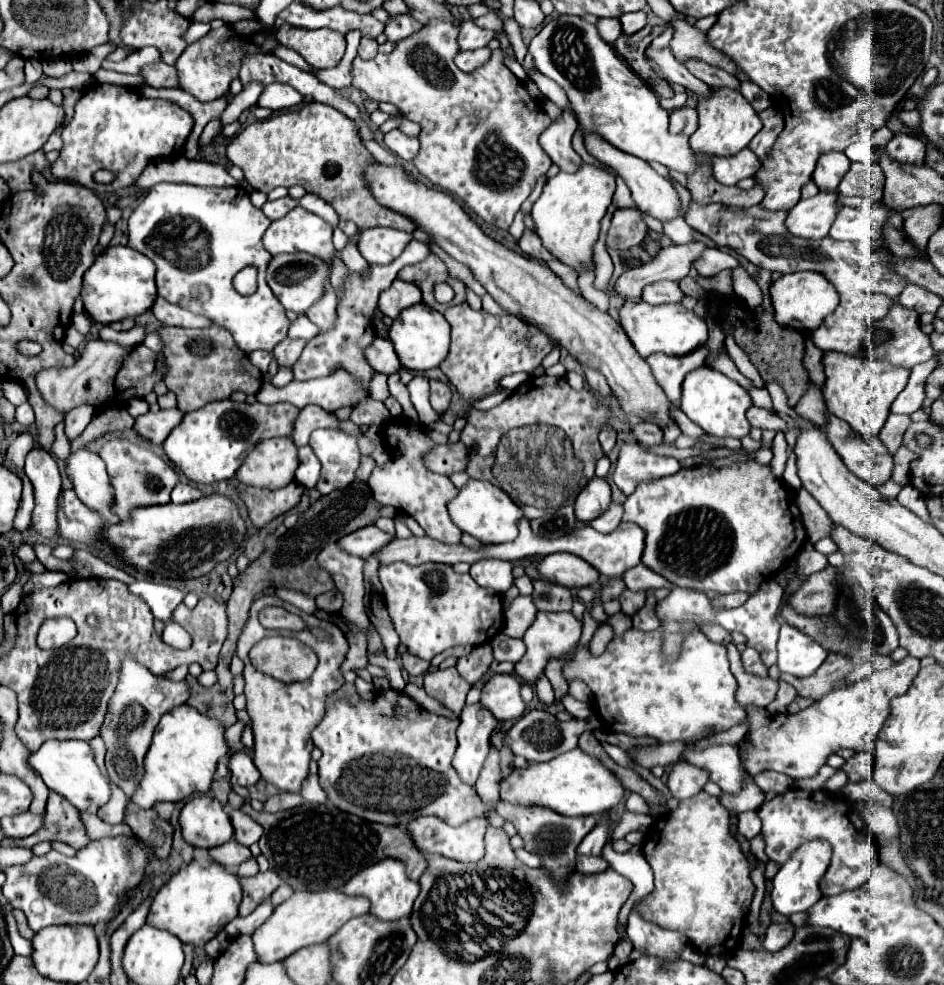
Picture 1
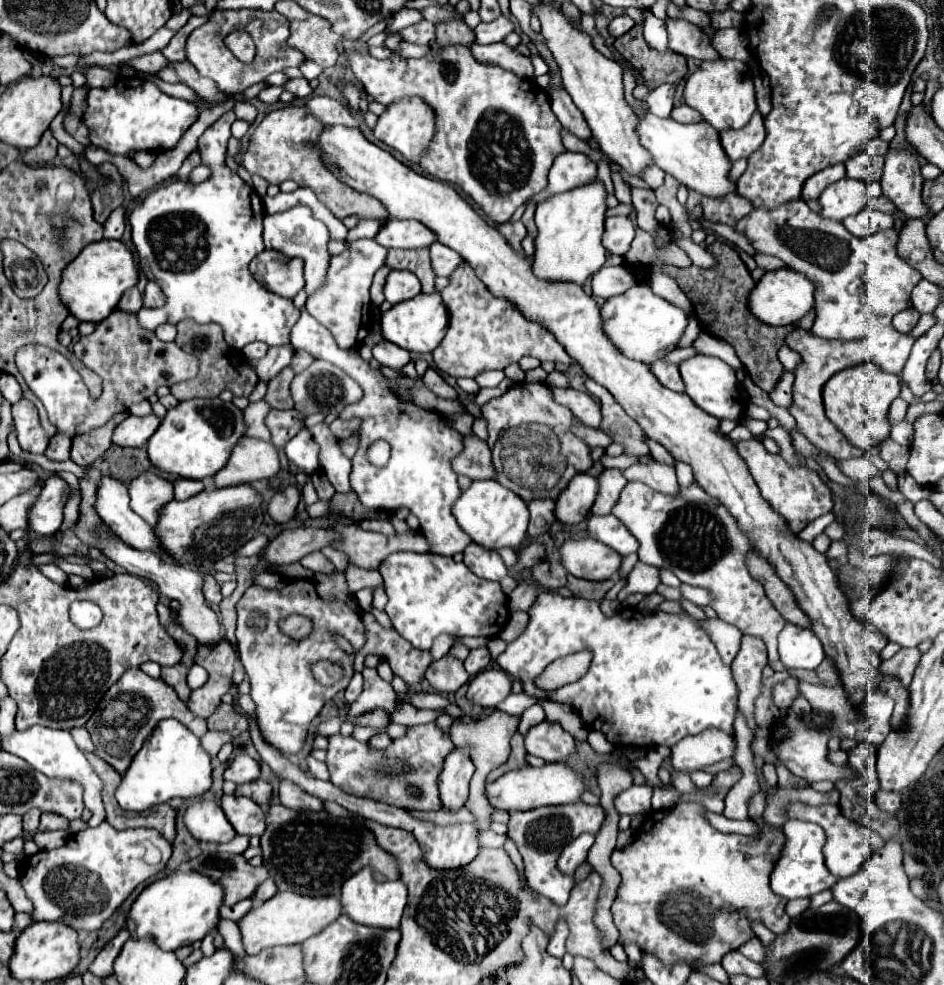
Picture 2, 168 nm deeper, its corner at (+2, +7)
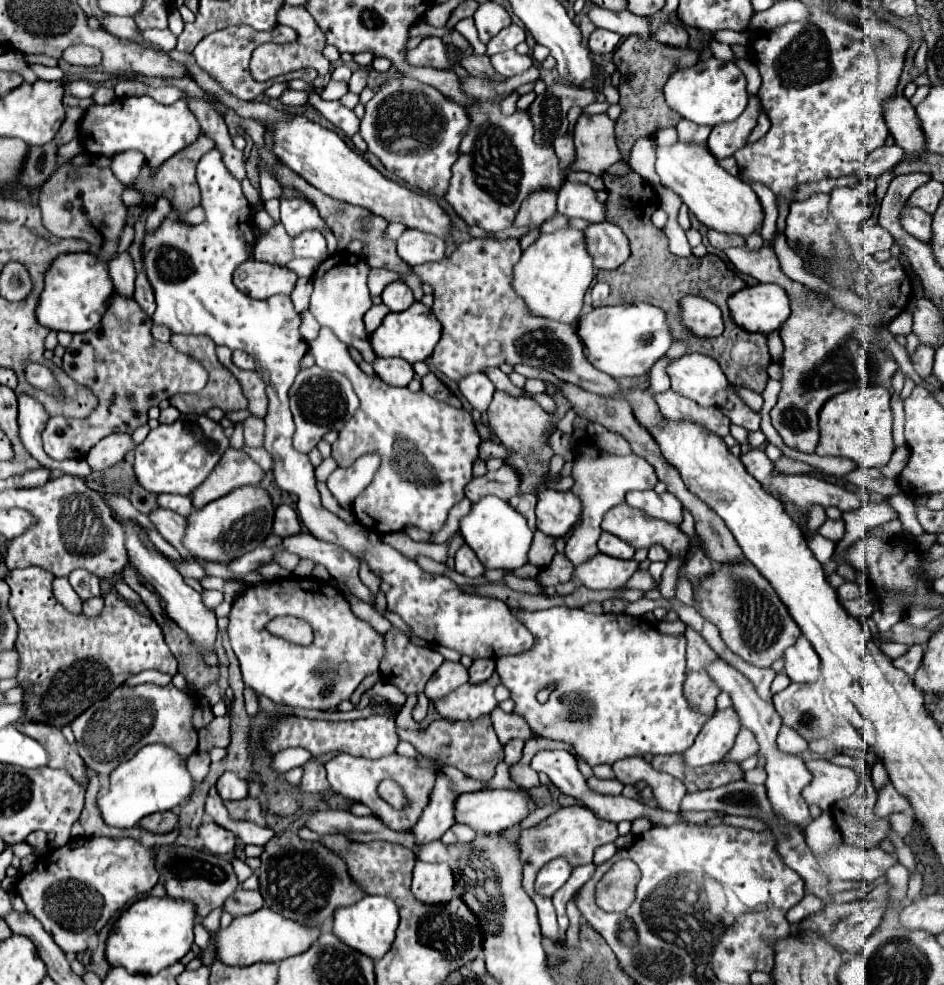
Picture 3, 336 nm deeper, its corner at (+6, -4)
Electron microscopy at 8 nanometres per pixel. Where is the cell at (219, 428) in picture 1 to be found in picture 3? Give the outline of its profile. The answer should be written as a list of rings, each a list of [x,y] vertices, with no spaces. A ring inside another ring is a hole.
[[[182,414],[176,422],[160,424],[158,428],[150,430],[146,440],[136,446],[134,472],[136,472],[138,482],[152,494],[164,494],[164,492],[192,494],[210,476],[210,472],[214,470],[214,466],[218,464],[222,454],[228,450],[228,446],[230,446],[230,442],[224,436],[224,428],[218,422],[210,420],[206,414]]]

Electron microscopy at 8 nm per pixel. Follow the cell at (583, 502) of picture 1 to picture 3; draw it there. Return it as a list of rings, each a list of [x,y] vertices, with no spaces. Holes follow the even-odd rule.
[[[538,490],[538,504],[536,504],[536,526],[548,536],[566,536],[574,524],[580,520],[582,508],[580,498],[572,492],[560,490]]]

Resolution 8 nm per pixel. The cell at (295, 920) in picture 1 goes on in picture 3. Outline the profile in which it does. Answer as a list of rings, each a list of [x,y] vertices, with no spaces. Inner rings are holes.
[[[260,908],[254,914],[238,916],[228,928],[218,932],[218,956],[228,966],[250,966],[254,962],[282,962],[294,954],[302,954],[310,948],[312,940],[320,934],[320,928],[306,928],[296,920],[286,920],[272,908]]]

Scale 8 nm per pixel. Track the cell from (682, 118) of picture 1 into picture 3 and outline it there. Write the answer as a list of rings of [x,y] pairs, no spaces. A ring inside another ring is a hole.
[[[682,120],[678,126],[678,138],[680,140],[688,140],[688,142],[698,142],[698,144],[706,144],[712,128],[710,126],[698,126],[694,122],[688,122],[688,120]]]

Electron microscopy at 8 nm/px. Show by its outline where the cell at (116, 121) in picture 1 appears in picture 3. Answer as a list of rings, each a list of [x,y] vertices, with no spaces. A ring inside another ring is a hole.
[[[148,96],[140,98],[118,98],[114,104],[94,104],[86,110],[78,140],[80,146],[94,156],[114,156],[126,150],[138,150],[144,154],[148,166],[156,170],[170,156],[178,154],[182,148],[190,146],[200,136],[200,124],[196,116],[188,110],[184,100],[178,100],[170,106],[158,104]]]

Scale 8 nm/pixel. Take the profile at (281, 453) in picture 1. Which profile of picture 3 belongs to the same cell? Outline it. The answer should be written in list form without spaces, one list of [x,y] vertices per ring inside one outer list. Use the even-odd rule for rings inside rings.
[[[228,448],[222,460],[216,464],[214,472],[208,476],[208,480],[198,490],[194,490],[194,508],[198,510],[240,486],[256,486],[262,482],[262,478],[264,470],[252,458],[248,458],[242,450]]]

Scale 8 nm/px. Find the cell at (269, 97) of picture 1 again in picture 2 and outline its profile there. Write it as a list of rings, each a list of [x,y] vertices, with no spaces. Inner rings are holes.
[[[298,77],[298,79],[290,79],[286,85],[286,91],[292,91],[296,93],[298,99],[304,99],[304,97],[310,97],[314,93],[314,87],[304,79],[304,77]]]

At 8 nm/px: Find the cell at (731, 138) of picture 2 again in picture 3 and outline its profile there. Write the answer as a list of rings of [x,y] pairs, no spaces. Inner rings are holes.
[[[750,96],[750,102],[746,106],[746,112],[730,124],[718,124],[712,128],[712,134],[708,138],[710,152],[722,160],[734,156],[740,148],[748,144],[748,138],[756,126],[756,118],[760,112],[760,100],[756,96]]]

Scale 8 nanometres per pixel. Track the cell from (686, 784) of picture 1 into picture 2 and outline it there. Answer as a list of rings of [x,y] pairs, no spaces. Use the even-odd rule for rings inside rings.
[[[708,727],[698,735],[684,737],[672,747],[672,765],[682,771],[696,771],[720,759],[732,757],[736,747],[734,733]]]

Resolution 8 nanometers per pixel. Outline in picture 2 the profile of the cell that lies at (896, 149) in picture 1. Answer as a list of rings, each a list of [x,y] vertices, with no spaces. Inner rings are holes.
[[[890,149],[886,153],[886,167],[880,179],[882,193],[908,217],[928,219],[928,205],[922,201],[922,175],[918,175],[918,161],[910,151]]]

